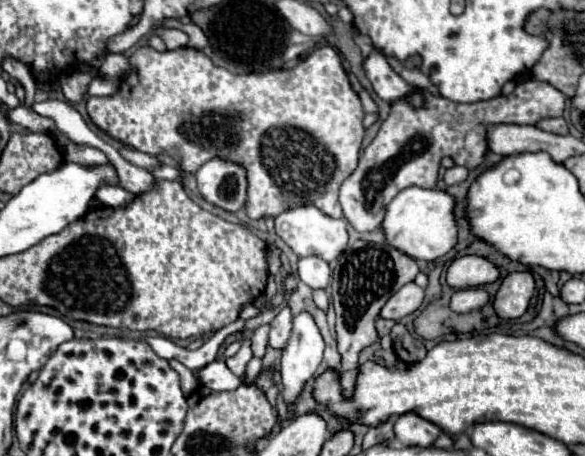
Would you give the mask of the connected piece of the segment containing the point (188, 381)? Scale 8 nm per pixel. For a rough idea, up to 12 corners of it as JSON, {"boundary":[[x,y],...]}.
{"boundary":[[169,361],[181,379],[185,397],[197,387],[193,373],[179,361]]}

